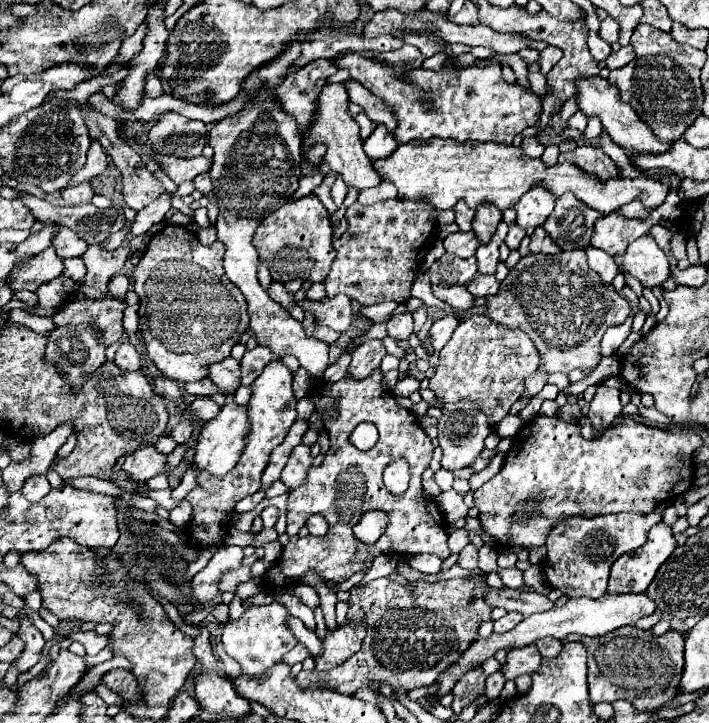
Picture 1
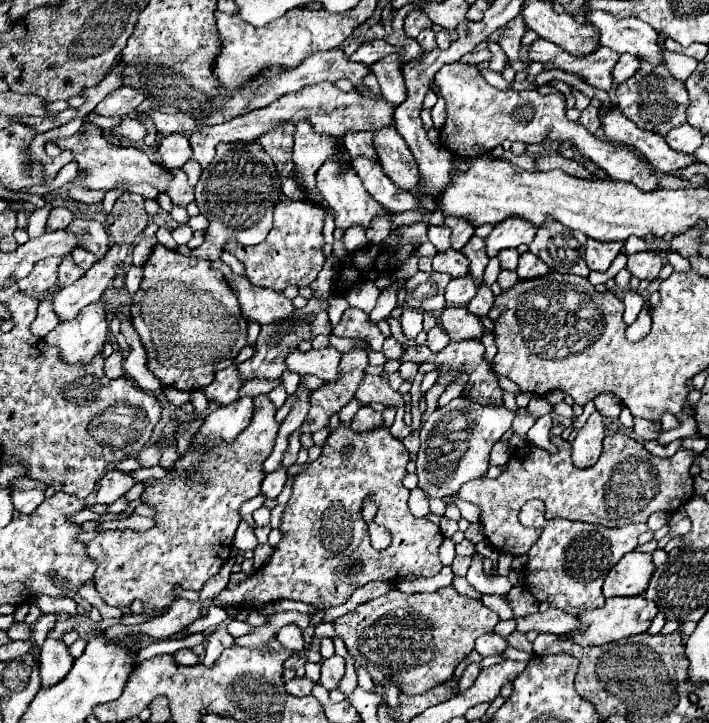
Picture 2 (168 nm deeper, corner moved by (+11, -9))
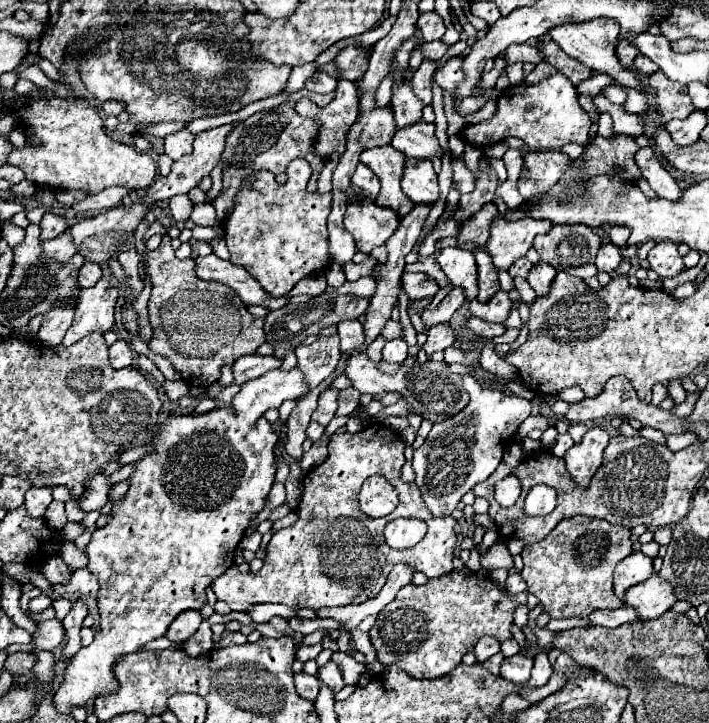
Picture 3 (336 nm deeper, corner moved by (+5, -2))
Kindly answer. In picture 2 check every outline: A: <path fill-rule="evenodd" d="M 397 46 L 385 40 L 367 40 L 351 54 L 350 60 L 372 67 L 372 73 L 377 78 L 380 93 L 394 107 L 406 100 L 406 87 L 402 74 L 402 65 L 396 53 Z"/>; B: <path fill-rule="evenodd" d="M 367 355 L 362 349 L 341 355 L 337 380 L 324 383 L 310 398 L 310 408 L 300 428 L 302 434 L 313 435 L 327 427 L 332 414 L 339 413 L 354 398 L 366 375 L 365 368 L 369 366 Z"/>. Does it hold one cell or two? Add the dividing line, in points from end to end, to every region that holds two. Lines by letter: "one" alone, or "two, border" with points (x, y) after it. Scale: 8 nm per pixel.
A: two, border (395, 53), (388, 53), (370, 65)
B: one

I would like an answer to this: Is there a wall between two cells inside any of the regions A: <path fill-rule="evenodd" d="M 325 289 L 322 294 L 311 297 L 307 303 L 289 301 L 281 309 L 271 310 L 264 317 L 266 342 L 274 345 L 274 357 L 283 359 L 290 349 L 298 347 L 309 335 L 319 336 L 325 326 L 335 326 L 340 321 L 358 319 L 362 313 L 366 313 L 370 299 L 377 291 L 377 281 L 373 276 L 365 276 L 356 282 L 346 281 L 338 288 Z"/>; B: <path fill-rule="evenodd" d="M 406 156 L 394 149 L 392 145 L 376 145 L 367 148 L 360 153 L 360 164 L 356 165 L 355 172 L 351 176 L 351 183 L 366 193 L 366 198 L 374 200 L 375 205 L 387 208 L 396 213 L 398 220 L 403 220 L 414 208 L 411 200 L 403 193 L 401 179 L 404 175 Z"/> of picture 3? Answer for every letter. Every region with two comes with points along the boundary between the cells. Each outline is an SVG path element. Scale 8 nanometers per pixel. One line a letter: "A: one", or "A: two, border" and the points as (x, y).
A: two, border (324, 292), (335, 294), (349, 293), (356, 296), (366, 296), (369, 299)
B: two, border (360, 164), (364, 164), (378, 179), (379, 189), (376, 197), (373, 199)

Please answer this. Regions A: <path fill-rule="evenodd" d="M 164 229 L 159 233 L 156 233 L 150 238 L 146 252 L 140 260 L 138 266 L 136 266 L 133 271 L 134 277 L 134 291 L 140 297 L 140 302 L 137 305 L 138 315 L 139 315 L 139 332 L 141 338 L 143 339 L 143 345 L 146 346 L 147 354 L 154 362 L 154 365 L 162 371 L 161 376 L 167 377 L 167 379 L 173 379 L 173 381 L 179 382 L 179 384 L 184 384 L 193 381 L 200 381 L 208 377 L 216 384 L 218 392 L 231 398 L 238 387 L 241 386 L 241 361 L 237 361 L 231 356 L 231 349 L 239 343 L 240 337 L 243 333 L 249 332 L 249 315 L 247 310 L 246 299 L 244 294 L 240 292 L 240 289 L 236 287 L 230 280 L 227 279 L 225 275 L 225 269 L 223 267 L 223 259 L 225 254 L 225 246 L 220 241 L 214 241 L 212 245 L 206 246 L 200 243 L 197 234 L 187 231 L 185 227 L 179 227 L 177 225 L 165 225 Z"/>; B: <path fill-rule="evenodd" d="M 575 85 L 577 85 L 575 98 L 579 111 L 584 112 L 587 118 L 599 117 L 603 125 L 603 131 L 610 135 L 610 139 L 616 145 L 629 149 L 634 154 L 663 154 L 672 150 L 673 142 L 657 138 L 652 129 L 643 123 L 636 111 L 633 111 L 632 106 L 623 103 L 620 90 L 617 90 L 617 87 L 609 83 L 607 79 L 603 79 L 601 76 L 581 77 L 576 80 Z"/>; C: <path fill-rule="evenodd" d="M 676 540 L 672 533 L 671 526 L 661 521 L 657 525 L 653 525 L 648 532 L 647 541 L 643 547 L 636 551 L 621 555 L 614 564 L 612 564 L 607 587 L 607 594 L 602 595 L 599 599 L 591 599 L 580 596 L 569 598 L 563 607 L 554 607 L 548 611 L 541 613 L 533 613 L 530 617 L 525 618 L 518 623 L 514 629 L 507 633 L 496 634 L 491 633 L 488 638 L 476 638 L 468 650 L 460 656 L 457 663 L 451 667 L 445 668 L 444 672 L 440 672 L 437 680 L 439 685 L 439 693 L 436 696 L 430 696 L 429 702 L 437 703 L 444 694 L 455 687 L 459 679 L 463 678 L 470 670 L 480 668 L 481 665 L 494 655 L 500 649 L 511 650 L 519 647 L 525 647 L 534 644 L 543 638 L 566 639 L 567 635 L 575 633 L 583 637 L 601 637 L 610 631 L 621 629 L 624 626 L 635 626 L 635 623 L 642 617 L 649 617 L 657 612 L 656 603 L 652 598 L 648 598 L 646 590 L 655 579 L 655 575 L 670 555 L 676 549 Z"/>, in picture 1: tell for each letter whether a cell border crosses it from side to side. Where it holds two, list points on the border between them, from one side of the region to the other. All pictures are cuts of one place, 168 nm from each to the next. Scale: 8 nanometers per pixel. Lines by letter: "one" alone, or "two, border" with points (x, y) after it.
A: two, border (230, 356), (214, 362), (208, 368), (208, 376)
B: one
C: two, border (645, 592), (626, 592), (607, 594)

